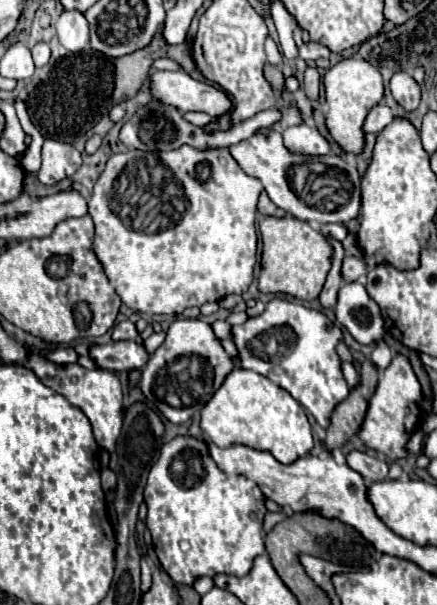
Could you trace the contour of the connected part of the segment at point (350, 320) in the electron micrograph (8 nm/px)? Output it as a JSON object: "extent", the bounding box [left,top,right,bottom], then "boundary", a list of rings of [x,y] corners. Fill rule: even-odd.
{"extent":[334,283,384,345],"boundary":[[[344,283],[338,291],[338,303],[334,307],[336,319],[360,345],[372,345],[384,335],[384,321],[380,307],[366,293],[360,283]]]}

